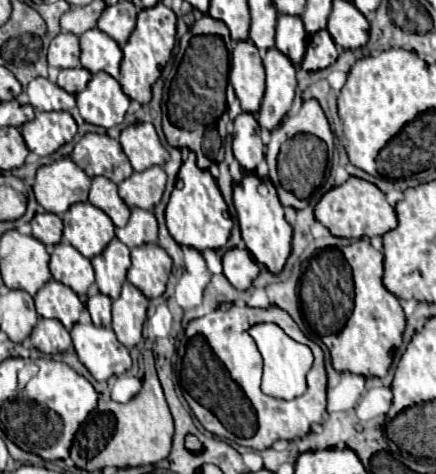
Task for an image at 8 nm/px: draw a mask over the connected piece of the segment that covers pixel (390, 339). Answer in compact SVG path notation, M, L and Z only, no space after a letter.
M359 238L341 249L346 262L352 269L354 281L353 314L341 334L333 338L321 338L331 352L333 368L339 372L353 372L361 376L379 376L383 378L391 366L393 352L401 344L401 334L405 330L405 314L399 304L399 298L391 294L383 282L383 254L377 252L369 238Z

